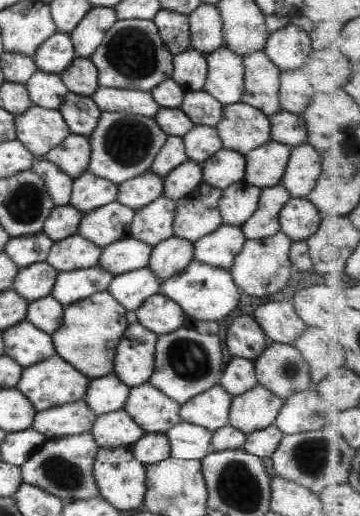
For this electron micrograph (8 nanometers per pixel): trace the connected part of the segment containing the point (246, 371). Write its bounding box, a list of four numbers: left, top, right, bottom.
[219,357,256,396]

